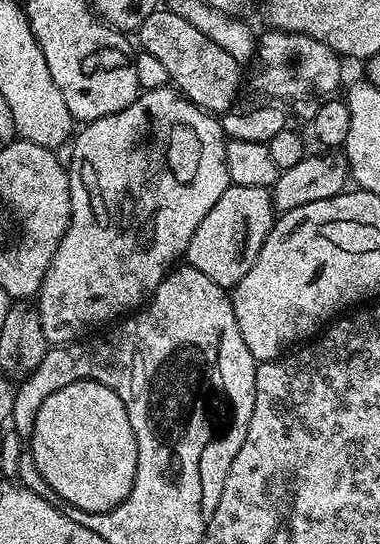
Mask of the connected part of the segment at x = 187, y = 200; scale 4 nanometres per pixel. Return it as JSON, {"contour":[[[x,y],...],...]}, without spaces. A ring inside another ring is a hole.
{"contour":[[[167,85],[160,89],[142,91],[138,99],[132,101],[132,105],[128,105],[128,109],[120,109],[120,113],[112,113],[108,117],[100,117],[96,121],[85,124],[73,136],[74,148],[70,151],[70,163],[68,159],[70,224],[52,257],[52,265],[48,269],[48,273],[44,273],[42,287],[36,296],[40,325],[43,326],[47,344],[61,345],[85,340],[93,332],[90,331],[93,327],[98,327],[101,323],[106,322],[109,324],[111,321],[141,308],[154,294],[162,278],[185,256],[188,241],[192,241],[192,233],[196,233],[196,225],[200,225],[200,221],[204,221],[208,209],[212,209],[212,205],[216,205],[216,201],[220,201],[222,194],[232,185],[226,164],[227,136],[224,134],[223,124],[219,120],[217,123],[214,119],[217,118],[211,112],[203,111],[190,99],[182,96],[177,87]]]}

